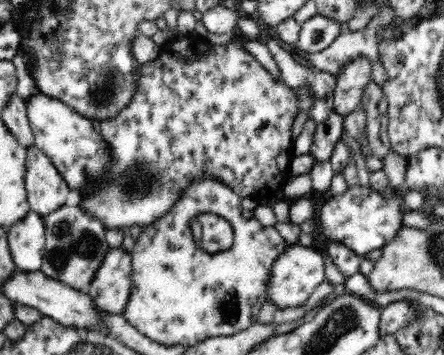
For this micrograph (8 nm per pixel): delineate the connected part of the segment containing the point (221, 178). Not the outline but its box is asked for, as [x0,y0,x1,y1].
[80,41,300,232]

